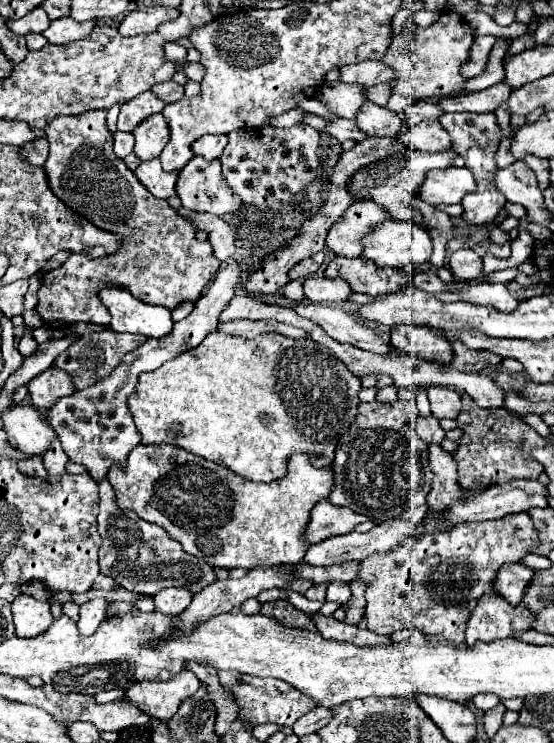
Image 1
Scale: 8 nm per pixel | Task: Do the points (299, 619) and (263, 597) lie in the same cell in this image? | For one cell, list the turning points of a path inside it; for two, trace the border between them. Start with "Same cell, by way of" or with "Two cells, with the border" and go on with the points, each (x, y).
Two cells, with the border (262, 605), (266, 604), (267, 602), (275, 602), (275, 600), (279, 599), (287, 600)

